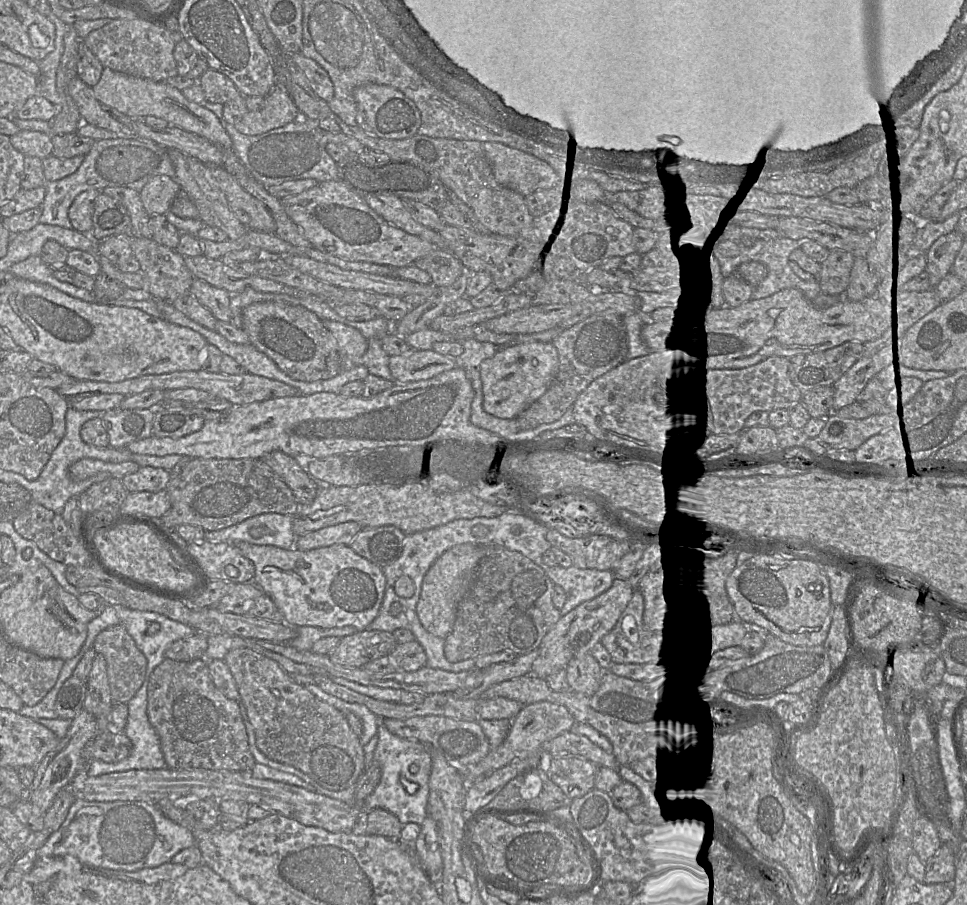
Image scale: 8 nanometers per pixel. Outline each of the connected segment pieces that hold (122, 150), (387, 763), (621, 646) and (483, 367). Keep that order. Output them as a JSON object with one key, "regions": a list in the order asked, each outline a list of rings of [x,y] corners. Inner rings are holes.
{"regions":[[[[121,137],[97,140],[76,172],[60,180],[46,182],[39,223],[73,229],[68,212],[80,193],[88,190],[101,192],[106,187],[127,187],[140,193],[151,178],[159,175],[174,178],[175,170],[167,150],[155,142]]],[[[378,718],[377,734],[363,745],[363,752],[365,768],[372,761],[375,761],[381,768],[381,777],[378,785],[365,799],[361,808],[366,812],[382,808],[396,816],[403,825],[409,823],[421,825],[428,815],[427,804],[431,772],[430,748],[420,741],[392,734],[383,724],[383,719]],[[402,778],[406,778],[417,786],[415,793],[410,794],[406,791],[401,781]]],[[[635,591],[613,629],[600,642],[609,653],[612,663],[644,663],[651,658],[654,630],[645,627],[642,615],[642,598]]],[[[554,337],[550,342],[518,342],[515,341],[504,347],[498,347],[494,356],[485,359],[480,364],[480,378],[483,392],[483,410],[500,419],[516,419],[532,403],[537,401],[550,387],[559,369],[559,351],[553,343]]]]}

